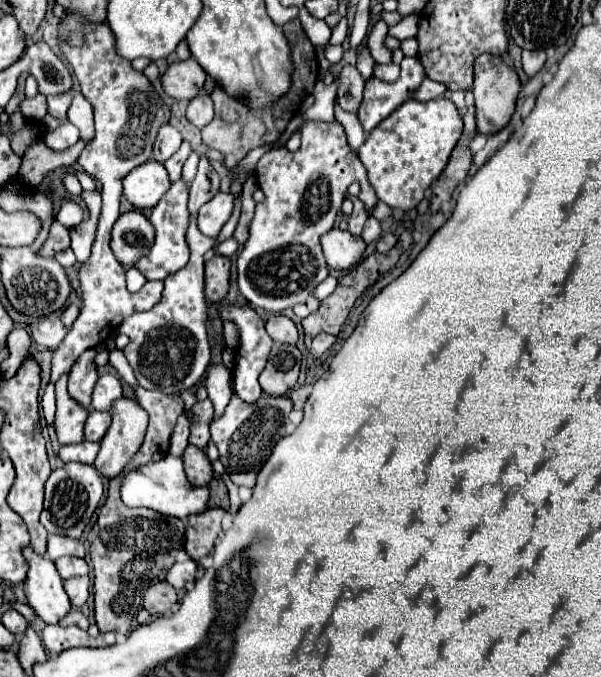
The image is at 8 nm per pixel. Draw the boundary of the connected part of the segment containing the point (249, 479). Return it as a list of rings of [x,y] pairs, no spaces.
[[[264,393],[254,405],[240,401],[236,395],[230,399],[222,417],[214,419],[210,425],[210,435],[214,445],[220,451],[220,461],[226,467],[226,473],[236,485],[254,487],[256,475],[262,465],[268,461],[274,445],[286,435],[286,419],[292,411],[292,401],[288,397],[272,397]]]

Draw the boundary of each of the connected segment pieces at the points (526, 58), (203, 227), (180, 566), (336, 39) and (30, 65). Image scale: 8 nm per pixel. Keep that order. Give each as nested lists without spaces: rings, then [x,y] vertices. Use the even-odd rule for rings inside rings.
[[[522,51],[522,67],[528,77],[534,77],[546,63],[544,51]]]
[[[216,193],[212,201],[204,203],[198,215],[198,227],[204,235],[216,237],[224,223],[230,219],[234,209],[234,199],[230,193]]]
[[[188,559],[188,561],[184,561],[184,563],[174,563],[170,569],[168,569],[168,573],[166,573],[166,581],[172,585],[172,587],[176,587],[176,589],[186,589],[186,587],[190,587],[192,583],[194,583],[194,579],[196,579],[196,561],[192,561],[192,559]]]
[[[342,17],[342,21],[332,29],[330,43],[332,43],[332,45],[340,45],[346,37],[348,37],[348,25],[346,25],[346,17]]]
[[[44,41],[30,45],[26,53],[12,65],[12,71],[32,75],[38,81],[40,93],[44,95],[56,95],[72,89],[68,69]]]

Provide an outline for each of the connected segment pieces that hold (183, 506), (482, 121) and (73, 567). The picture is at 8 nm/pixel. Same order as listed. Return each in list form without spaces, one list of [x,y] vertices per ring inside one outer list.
[[[166,455],[162,461],[154,461],[154,463],[146,463],[142,467],[132,469],[120,487],[122,493],[122,501],[128,507],[150,507],[154,511],[158,511],[160,515],[166,517],[178,517],[178,519],[186,519],[188,515],[196,515],[202,513],[208,505],[208,497],[210,497],[210,487],[194,487],[190,485],[190,481],[186,479],[184,467],[182,467],[182,459],[176,455]]]
[[[488,53],[480,55],[474,63],[474,85],[472,85],[472,93],[476,99],[476,123],[478,123],[478,131],[480,133],[494,133],[500,131],[508,125],[512,113],[514,113],[514,105],[516,105],[516,97],[520,91],[520,79],[518,73],[506,63],[504,57],[492,57]]]
[[[60,557],[56,561],[56,569],[62,579],[70,579],[76,575],[88,575],[88,565],[84,559],[78,557]]]

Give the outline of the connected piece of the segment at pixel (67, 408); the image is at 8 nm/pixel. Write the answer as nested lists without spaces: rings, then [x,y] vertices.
[[[68,374],[56,381],[56,433],[60,445],[80,443],[84,439],[84,421],[88,417],[88,409],[74,401],[66,389]]]

